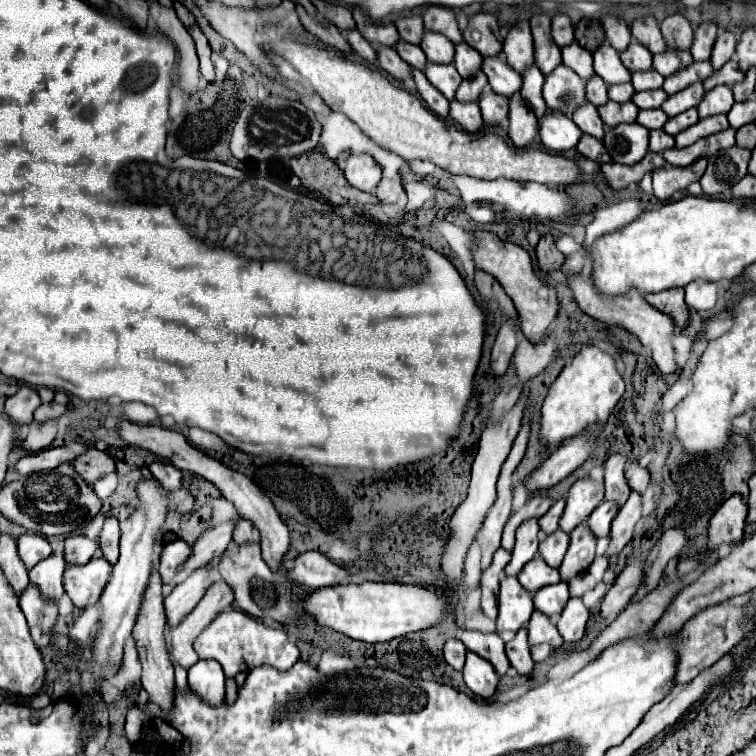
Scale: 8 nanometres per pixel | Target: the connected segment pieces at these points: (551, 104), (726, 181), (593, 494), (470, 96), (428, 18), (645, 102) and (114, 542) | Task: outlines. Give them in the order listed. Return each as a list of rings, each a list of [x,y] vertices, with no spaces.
[[[560,64],[544,78],[544,100],[550,110],[558,110],[566,116],[572,116],[572,112],[586,102],[584,86],[586,82],[576,76],[576,72]]]
[[[740,146],[726,148],[710,156],[708,168],[700,178],[704,194],[716,196],[732,188],[736,182],[740,182],[748,174],[748,160],[750,160],[750,150]]]
[[[580,478],[570,486],[566,510],[560,518],[560,528],[572,532],[580,522],[584,522],[590,512],[604,502],[604,482],[592,478]]]
[[[476,72],[472,78],[462,80],[462,84],[456,90],[456,100],[464,102],[476,102],[486,86],[486,76],[482,72]]]
[[[428,6],[428,8],[422,12],[422,18],[424,18],[424,26],[426,26],[426,30],[444,34],[444,36],[446,36],[448,40],[452,40],[454,44],[462,42],[462,34],[460,34],[460,30],[458,30],[454,12],[452,12],[450,8]]]
[[[662,88],[656,90],[644,90],[644,92],[634,92],[632,102],[642,108],[642,110],[650,110],[650,108],[660,108],[662,102],[668,98],[668,94]]]
[[[106,518],[104,530],[100,534],[100,550],[104,552],[104,558],[110,564],[116,564],[118,560],[118,540],[120,540],[120,528],[116,518]]]

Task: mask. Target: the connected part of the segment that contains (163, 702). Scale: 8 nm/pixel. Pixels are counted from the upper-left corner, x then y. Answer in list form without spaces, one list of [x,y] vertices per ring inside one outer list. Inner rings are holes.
[[[154,570],[132,636],[136,640],[136,648],[138,648],[140,662],[142,662],[142,688],[148,692],[148,700],[152,704],[168,712],[172,710],[172,704],[174,704],[174,666],[168,660],[168,650],[164,644],[164,628],[166,628],[166,614],[164,614],[162,580],[160,580],[158,570]]]

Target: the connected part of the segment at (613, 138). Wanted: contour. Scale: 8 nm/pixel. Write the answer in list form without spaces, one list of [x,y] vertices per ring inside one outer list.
[[[638,122],[608,128],[604,146],[608,148],[614,162],[636,164],[648,152],[648,130]]]

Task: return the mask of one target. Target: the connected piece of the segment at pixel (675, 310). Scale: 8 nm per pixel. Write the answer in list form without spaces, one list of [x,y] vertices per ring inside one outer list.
[[[672,288],[672,290],[664,290],[658,294],[648,294],[646,300],[658,308],[660,312],[668,314],[674,318],[674,322],[684,328],[686,320],[688,320],[688,306],[684,302],[684,288]]]

